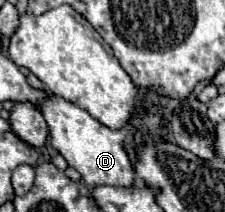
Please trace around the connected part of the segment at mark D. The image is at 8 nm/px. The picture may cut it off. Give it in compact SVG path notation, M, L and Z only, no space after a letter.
M54 94L42 104L42 114L50 130L52 146L66 158L68 166L76 168L82 174L82 180L88 186L122 186L130 188L134 184L134 168L130 164L128 152L124 150L124 140L128 138L128 130L110 130L98 120L94 120L86 110L76 104L58 98Z

